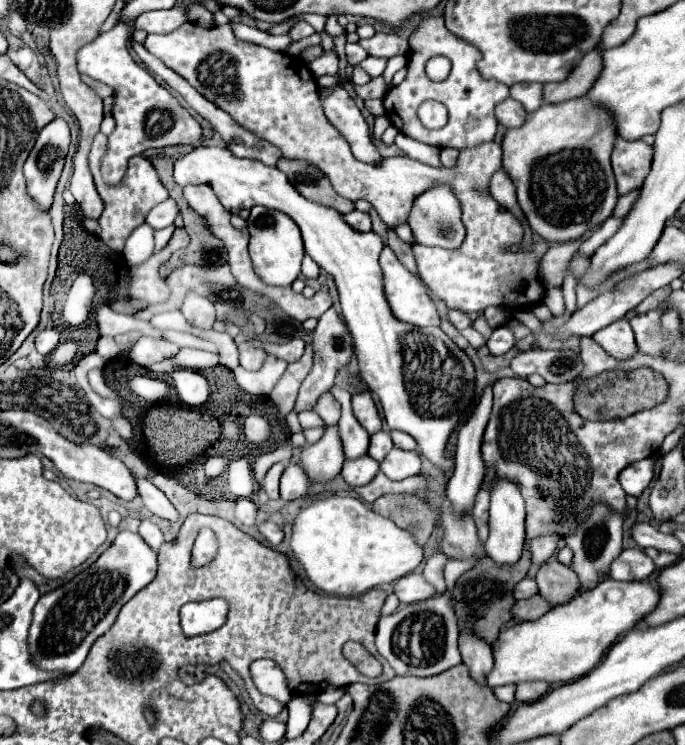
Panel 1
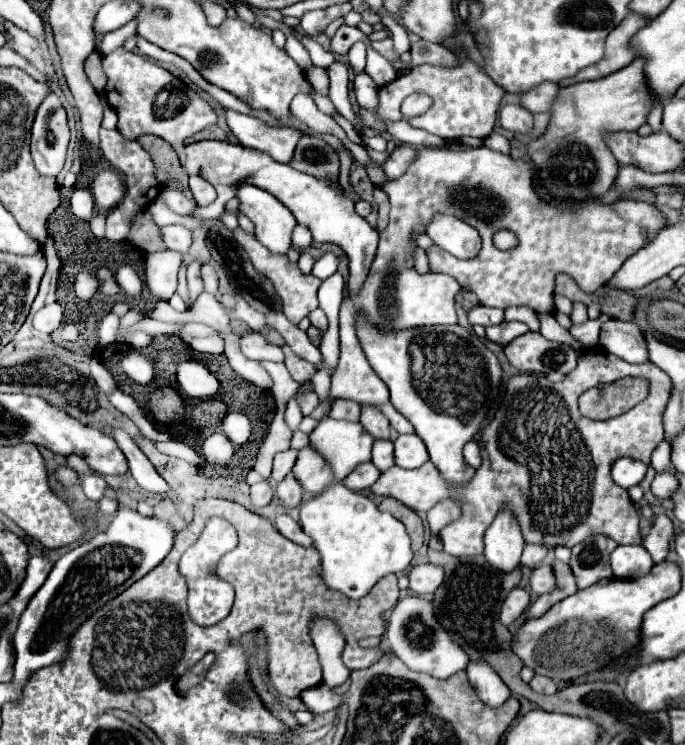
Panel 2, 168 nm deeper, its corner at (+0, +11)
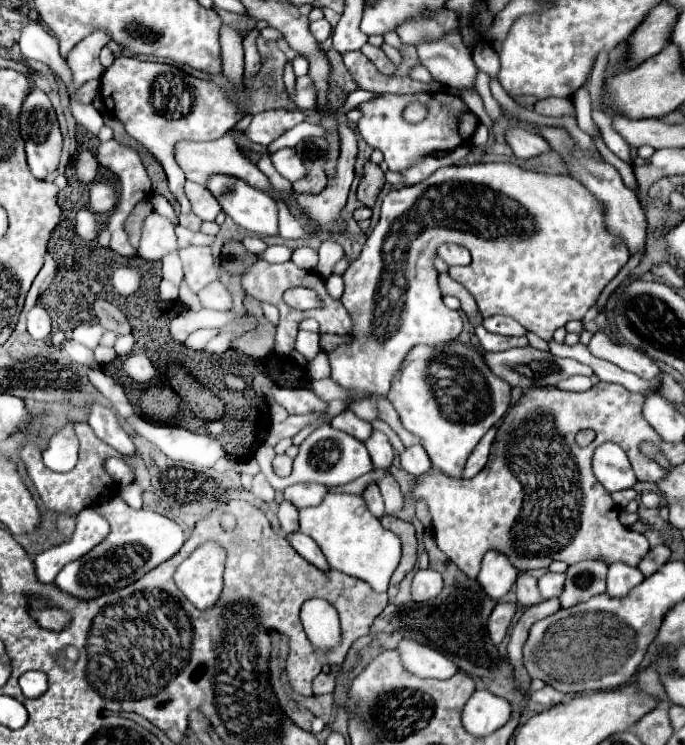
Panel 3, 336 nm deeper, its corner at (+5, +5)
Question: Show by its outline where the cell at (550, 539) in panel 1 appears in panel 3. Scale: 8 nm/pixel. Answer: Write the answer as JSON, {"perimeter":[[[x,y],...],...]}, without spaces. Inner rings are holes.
{"perimeter":[[[519,571],[519,577],[517,577],[517,601],[521,605],[535,605],[541,601],[539,597],[539,589],[537,589],[537,579],[531,577],[529,573],[523,573]]]}

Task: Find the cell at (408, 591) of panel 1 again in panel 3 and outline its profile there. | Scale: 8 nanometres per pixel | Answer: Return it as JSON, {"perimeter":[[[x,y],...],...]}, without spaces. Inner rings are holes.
{"perimeter":[[[425,569],[425,571],[417,571],[413,577],[413,585],[411,585],[411,593],[415,601],[427,601],[433,599],[435,595],[439,595],[439,591],[443,589],[443,577],[433,571],[433,569]]]}

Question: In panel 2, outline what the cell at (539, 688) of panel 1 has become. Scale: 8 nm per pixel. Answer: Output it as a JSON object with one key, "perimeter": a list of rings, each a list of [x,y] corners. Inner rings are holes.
{"perimeter":[[[536,675],[532,681],[530,681],[530,687],[536,691],[536,693],[542,693],[542,695],[554,695],[558,691],[558,685],[550,679],[550,677],[542,677],[542,675]]]}

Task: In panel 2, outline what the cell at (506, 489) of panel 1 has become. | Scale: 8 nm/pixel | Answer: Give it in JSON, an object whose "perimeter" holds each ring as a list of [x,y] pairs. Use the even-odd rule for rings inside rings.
{"perimeter":[[[502,511],[496,517],[496,521],[484,535],[484,543],[484,557],[494,569],[510,573],[520,565],[524,539],[520,533],[520,525],[516,525],[516,517],[512,517],[512,513]]]}

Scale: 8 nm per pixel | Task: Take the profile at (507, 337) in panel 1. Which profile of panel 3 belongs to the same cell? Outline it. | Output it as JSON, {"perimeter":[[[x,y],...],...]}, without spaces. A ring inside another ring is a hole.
{"perimeter":[[[481,325],[475,327],[475,335],[479,337],[481,347],[485,351],[505,351],[505,349],[511,349],[511,347],[525,347],[525,345],[529,345],[525,337],[505,337],[505,335],[489,333]]]}

